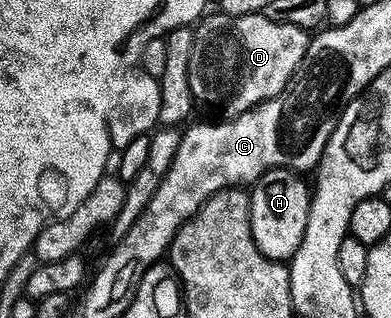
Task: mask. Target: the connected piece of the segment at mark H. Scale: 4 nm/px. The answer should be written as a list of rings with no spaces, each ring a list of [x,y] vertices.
[[[274,167],[266,171],[256,183],[252,184],[249,196],[249,220],[251,233],[255,237],[255,245],[268,259],[288,261],[299,249],[303,241],[303,233],[307,229],[309,216],[309,200],[311,187],[304,183],[302,176],[296,171],[284,167]]]

